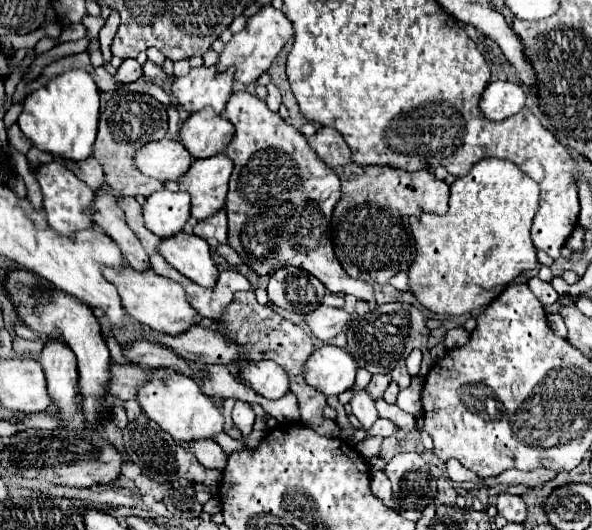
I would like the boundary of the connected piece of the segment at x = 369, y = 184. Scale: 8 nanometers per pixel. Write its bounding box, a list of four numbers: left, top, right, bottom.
[308,127,450,283]

